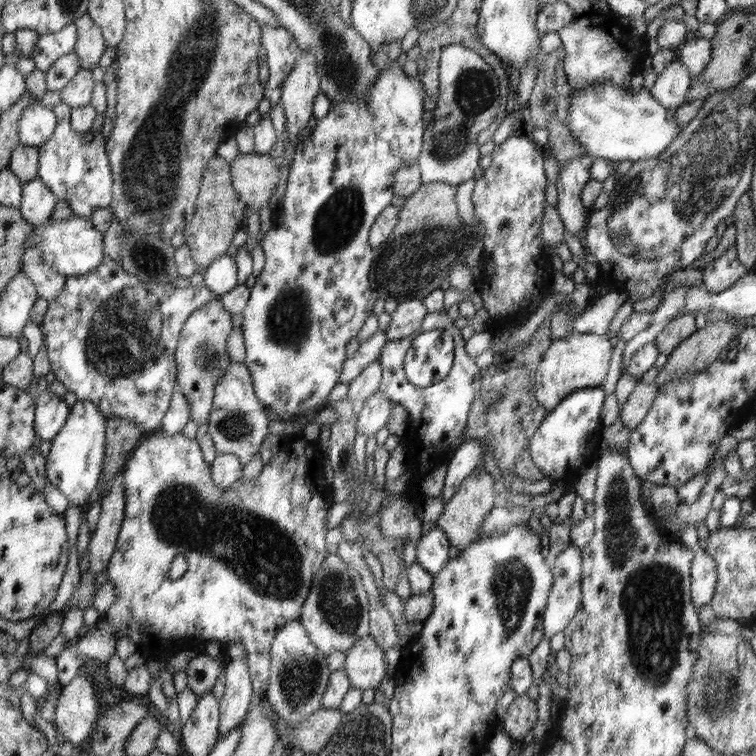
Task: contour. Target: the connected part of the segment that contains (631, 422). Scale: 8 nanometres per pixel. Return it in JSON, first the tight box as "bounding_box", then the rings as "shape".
{"bounding_box":[619,380,659,431],"shape":[[[639,380],[626,402],[621,404],[619,417],[629,431],[640,425],[649,413],[650,407],[657,397],[658,389],[659,386],[656,383],[648,384]]]}

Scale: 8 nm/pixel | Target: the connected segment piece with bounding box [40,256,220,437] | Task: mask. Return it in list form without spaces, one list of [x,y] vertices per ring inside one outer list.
[[[105,256],[102,266],[93,270],[93,272],[83,276],[66,277],[64,290],[58,294],[56,300],[49,302],[46,314],[43,316],[40,325],[48,359],[50,359],[50,365],[52,365],[51,370],[54,372],[55,378],[62,382],[67,390],[76,395],[77,401],[93,401],[101,409],[101,412],[104,413],[107,420],[110,419],[110,416],[129,420],[137,424],[138,428],[141,428],[141,431],[144,432],[144,437],[151,433],[156,433],[164,423],[165,415],[168,414],[169,407],[172,405],[173,392],[177,389],[177,368],[174,360],[172,360],[172,354],[174,354],[174,350],[177,350],[177,344],[180,342],[182,331],[184,331],[186,319],[195,310],[202,308],[207,302],[214,301],[214,299],[220,300],[219,296],[212,293],[204,284],[202,286],[190,286],[189,288],[180,289],[175,286],[162,286],[157,283],[142,281],[133,274],[126,273],[119,262],[110,259],[109,256]]]

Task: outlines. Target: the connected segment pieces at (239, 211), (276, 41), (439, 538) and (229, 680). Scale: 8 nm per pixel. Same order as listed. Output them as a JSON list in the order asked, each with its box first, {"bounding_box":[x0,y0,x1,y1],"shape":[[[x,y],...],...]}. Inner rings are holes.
[{"bounding_box":[183,156,247,273],"shape":[[[215,156],[214,160],[209,161],[210,168],[205,170],[206,184],[202,184],[197,198],[196,214],[190,220],[189,227],[183,231],[192,258],[201,267],[200,273],[227,254],[234,234],[242,228],[244,208],[247,208],[240,202],[239,193],[233,187],[232,164],[221,156]]]},{"bounding_box":[261,25,300,109],"shape":[[[261,25],[262,48],[266,50],[265,62],[269,68],[264,98],[270,100],[271,109],[279,102],[284,80],[295,67],[300,50],[294,37],[282,27]]]},{"bounding_box":[416,526,451,576],"shape":[[[435,526],[424,529],[416,544],[416,558],[419,565],[433,576],[436,576],[451,559],[450,543],[446,533]]]},{"bounding_box":[220,643,255,736],"shape":[[[242,643],[226,645],[223,660],[226,663],[224,696],[220,702],[220,736],[226,736],[244,722],[248,705],[255,694],[246,659],[245,646]]]}]

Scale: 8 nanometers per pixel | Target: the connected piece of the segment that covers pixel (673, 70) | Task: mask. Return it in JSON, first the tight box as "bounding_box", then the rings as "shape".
{"bounding_box":[649,60,693,109],"shape":[[[674,60],[658,74],[649,91],[667,109],[677,109],[687,100],[693,77],[685,65]]]}

